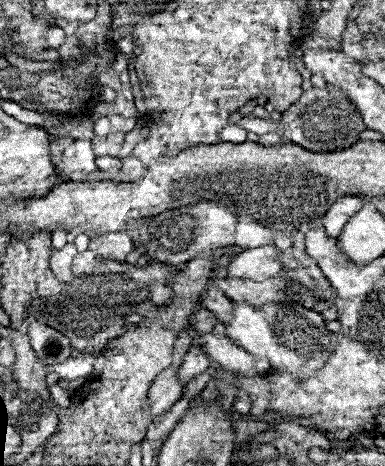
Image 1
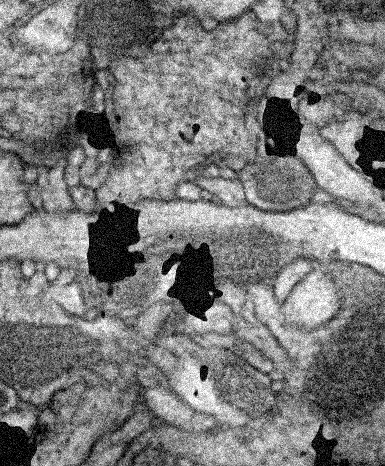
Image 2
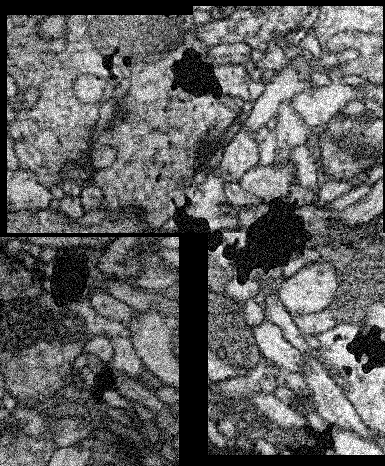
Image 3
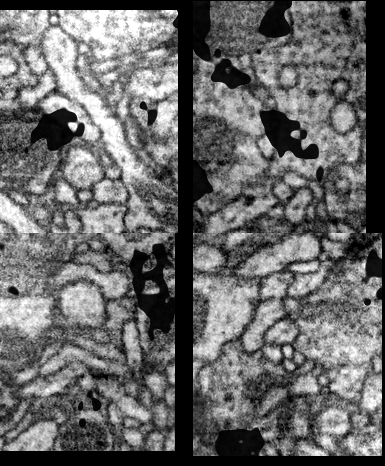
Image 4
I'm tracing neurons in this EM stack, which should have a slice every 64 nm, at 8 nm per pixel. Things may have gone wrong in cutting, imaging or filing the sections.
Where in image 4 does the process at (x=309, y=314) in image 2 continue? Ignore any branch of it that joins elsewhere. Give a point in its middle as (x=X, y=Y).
(x=79, y=302)

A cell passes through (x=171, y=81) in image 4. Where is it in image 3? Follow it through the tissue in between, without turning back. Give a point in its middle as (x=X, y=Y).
(x=230, y=80)

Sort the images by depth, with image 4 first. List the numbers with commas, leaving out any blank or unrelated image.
4, 3, 2, 1

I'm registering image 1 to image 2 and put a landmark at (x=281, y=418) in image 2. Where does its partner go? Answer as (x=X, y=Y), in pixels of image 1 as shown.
(x=336, y=357)

